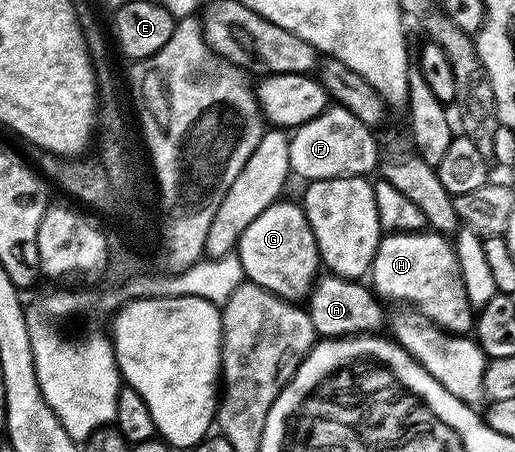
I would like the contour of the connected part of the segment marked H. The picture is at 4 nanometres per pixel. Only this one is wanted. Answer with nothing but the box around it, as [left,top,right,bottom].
[370,232,474,334]

